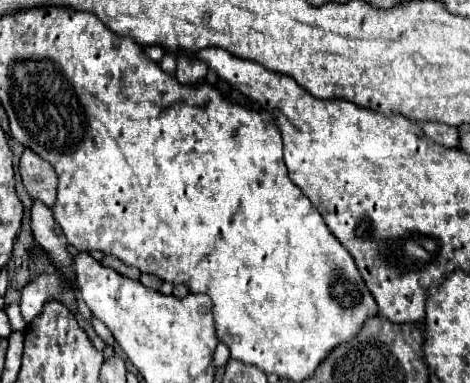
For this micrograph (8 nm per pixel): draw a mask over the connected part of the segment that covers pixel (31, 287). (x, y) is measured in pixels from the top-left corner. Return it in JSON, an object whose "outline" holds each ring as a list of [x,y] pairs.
{"outline":[[[41,274],[37,280],[29,282],[23,288],[23,300],[21,300],[21,312],[25,322],[31,322],[35,316],[39,316],[41,308],[47,300],[57,300],[61,296],[61,286],[57,276]]]}

